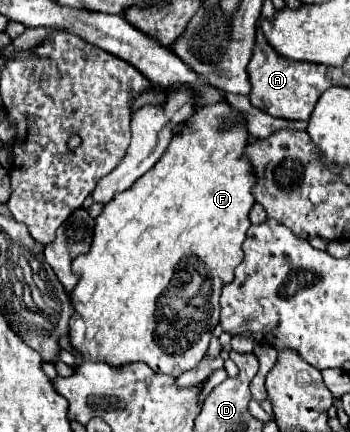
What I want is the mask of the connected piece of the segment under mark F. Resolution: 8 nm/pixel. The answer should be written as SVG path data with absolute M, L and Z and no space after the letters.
M222 101L222 105L208 105L206 109L198 109L182 127L182 131L172 139L172 143L168 145L166 153L162 155L162 159L158 161L158 165L154 165L154 169L150 169L148 173L144 173L130 189L114 195L114 199L110 203L104 205L104 211L96 217L96 227L94 227L94 243L88 255L80 255L74 259L72 263L72 271L80 277L76 289L72 291L72 305L76 309L76 313L70 317L70 341L72 345L84 353L86 361L106 361L110 365L124 365L124 363L132 363L132 361L142 361L146 365L150 365L156 373L166 373L170 377L178 377L184 371L194 369L202 357L206 355L208 343L212 339L212 331L218 325L218 317L220 317L220 291L222 291L222 283L228 283L234 279L234 269L240 265L242 261L242 243L246 237L246 231L250 227L250 209L254 205L254 195L252 189L256 185L256 173L250 165L248 159L244 159L244 149L250 141L250 131L248 131L248 121L246 115L238 109L234 109L234 113L238 113L238 117L234 117L234 127L220 131L218 125L222 123L222 117L230 117L230 109L234 109L228 101Z

